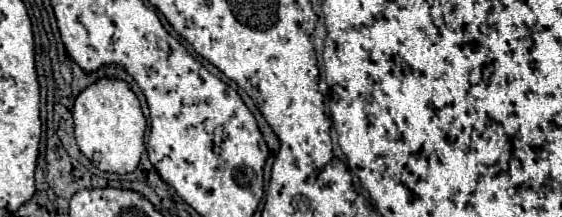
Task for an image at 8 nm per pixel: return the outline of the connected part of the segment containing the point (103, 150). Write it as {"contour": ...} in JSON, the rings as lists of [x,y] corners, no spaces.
{"contour":[[[110,78],[96,80],[76,96],[72,114],[78,148],[86,154],[88,160],[92,160],[102,172],[126,174],[136,170],[144,150],[146,118],[128,82]]]}

